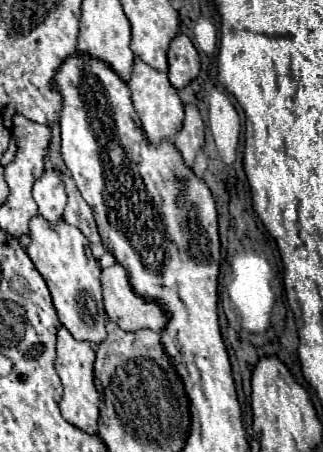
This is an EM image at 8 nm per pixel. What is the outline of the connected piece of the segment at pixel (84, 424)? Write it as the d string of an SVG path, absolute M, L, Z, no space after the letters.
M59 328L57 358L55 358L55 368L63 384L63 396L61 396L59 408L61 408L63 418L69 424L73 424L75 428L87 434L97 434L97 418L99 418L99 394L93 382L93 362L95 362L93 346L75 340L67 328Z

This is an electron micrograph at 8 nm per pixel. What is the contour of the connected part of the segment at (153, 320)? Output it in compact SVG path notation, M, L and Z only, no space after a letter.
M113 264L109 268L103 268L101 286L103 286L103 300L105 300L107 316L113 322L117 322L123 330L131 330L131 332L141 330L141 328L149 328L149 330L155 330L155 332L165 330L167 320L169 320L165 308L155 300L147 300L147 298L135 294L133 286L129 284L129 274L121 264Z

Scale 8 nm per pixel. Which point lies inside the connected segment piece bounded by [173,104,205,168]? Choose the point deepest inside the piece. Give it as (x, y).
(189, 141)

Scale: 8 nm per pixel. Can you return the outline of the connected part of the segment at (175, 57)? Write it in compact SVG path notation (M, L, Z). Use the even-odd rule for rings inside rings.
M177 34L171 40L167 58L169 58L169 82L175 88L185 88L191 80L199 76L201 70L199 54L187 34Z

